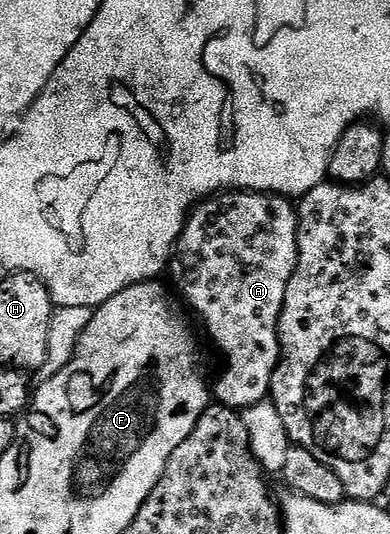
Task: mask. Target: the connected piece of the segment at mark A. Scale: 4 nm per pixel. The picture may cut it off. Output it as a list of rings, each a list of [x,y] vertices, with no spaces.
[[[225,191],[199,202],[188,214],[188,221],[176,240],[170,262],[171,284],[174,289],[176,284],[175,292],[189,310],[192,308],[196,312],[209,339],[224,356],[224,366],[214,377],[214,401],[217,405],[243,411],[271,394],[274,371],[280,362],[280,312],[298,259],[296,210],[297,206],[286,197],[271,193]]]

